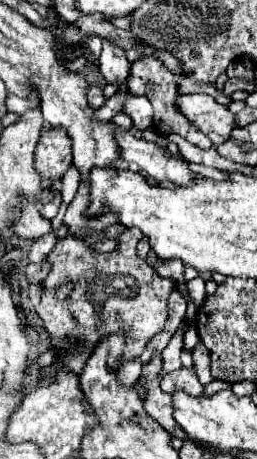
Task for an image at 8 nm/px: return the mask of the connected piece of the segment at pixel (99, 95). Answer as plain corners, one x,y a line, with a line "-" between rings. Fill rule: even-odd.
90,86
86,96
88,96
88,106
94,108
94,110
98,110
104,104
103,90
100,90
98,86

